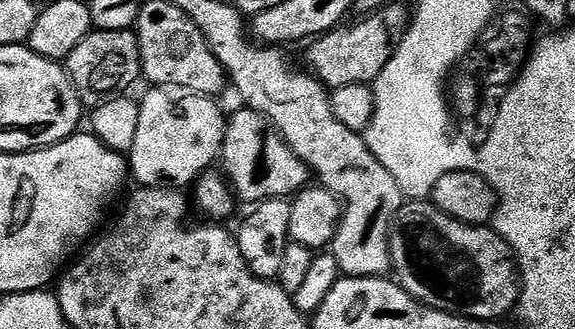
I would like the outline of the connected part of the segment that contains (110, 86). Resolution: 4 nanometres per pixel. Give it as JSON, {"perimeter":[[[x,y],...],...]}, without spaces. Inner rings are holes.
{"perimeter":[[[134,29],[129,30],[96,30],[73,48],[73,52],[65,60],[65,69],[71,75],[71,83],[75,85],[79,97],[84,100],[103,100],[116,92],[123,92],[126,86],[140,81],[139,42],[135,38]]]}

